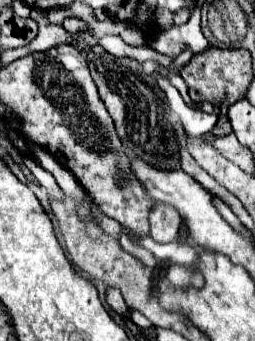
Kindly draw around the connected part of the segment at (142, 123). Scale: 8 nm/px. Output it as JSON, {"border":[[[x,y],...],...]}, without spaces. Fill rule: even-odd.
{"border":[[[95,45],[95,53],[87,53],[89,63],[93,55],[97,55],[97,71],[91,69],[91,77],[99,89],[101,101],[105,103],[125,149],[155,167],[179,169],[179,149],[171,129],[171,111],[165,109],[169,107],[167,99],[157,87],[155,79],[143,71],[137,59],[111,55],[101,45]]]}

